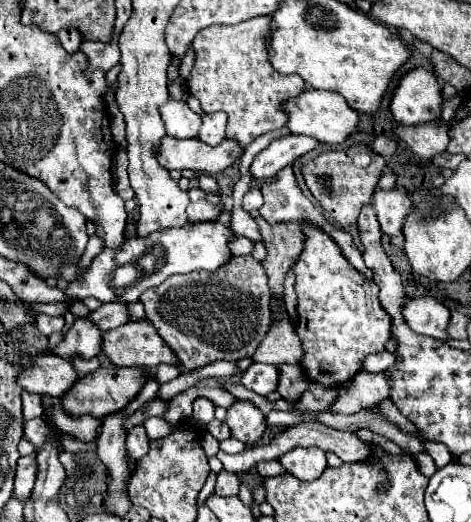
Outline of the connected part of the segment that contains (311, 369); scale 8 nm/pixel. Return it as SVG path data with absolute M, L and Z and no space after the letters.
M305 221L301 231L305 245L293 267L299 297L295 329L305 349L301 367L311 381L333 387L351 379L369 353L383 351L383 345L391 337L389 315L385 315L377 299L373 281L349 265L331 235Z

